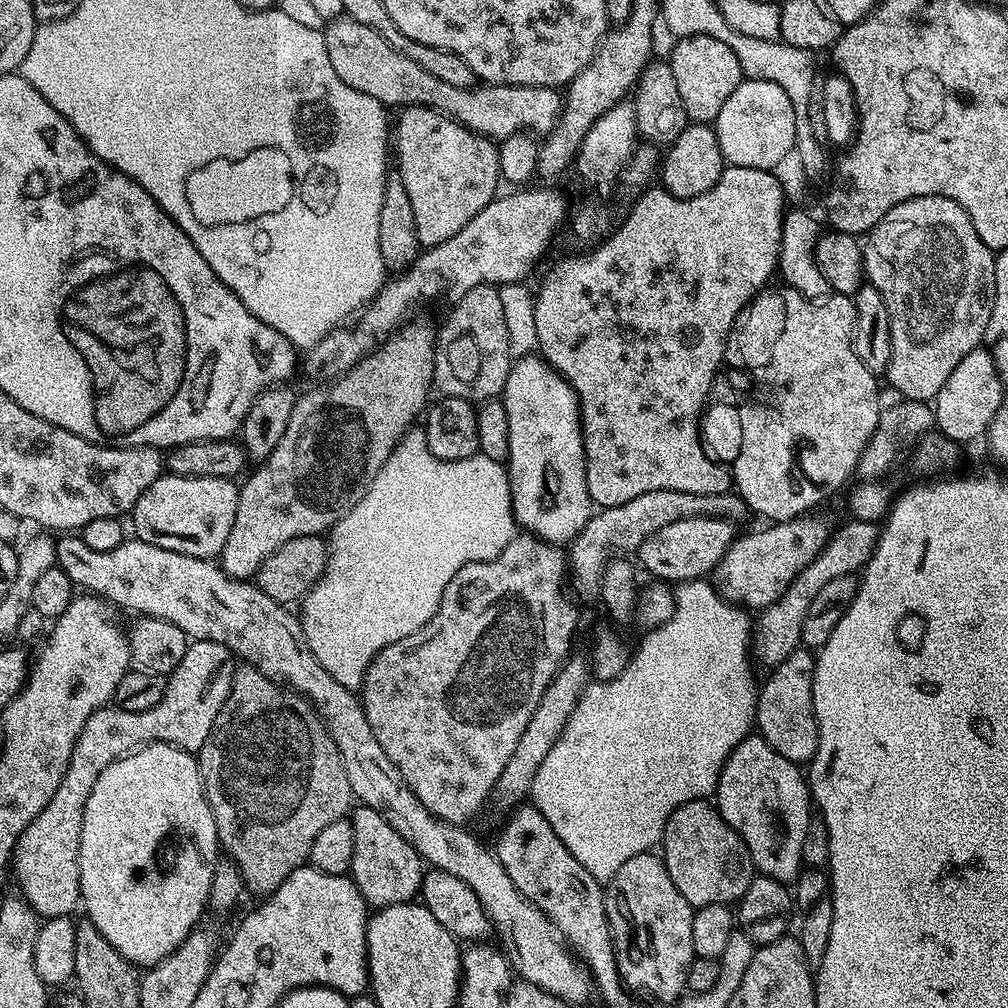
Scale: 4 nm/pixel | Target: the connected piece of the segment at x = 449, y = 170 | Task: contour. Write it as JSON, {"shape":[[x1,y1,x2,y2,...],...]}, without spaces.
{"shape":[[417,104,405,107,404,112,400,116,400,121,394,124,394,164,402,178,402,186,406,186,406,194,410,194,410,207,414,210,414,226,418,226,418,238,424,248,433,248,442,242,446,242,446,238,454,238,454,234,458,234,458,230,462,230,462,226,466,226,466,222,470,222,470,218,474,218,474,214,478,214,478,210,482,210,487,204,496,199,498,189,496,187,502,184,500,179,500,167,498,166,499,147,486,136,480,136,477,132,471,132,466,126,462,126,456,120,452,120,449,116,444,116,441,112,435,112,433,108,423,108]]}

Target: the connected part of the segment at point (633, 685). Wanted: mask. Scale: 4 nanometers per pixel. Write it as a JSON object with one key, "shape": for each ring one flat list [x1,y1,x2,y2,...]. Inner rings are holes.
{"shape":[[701,578,682,580,675,585,674,610,670,618,666,623,643,633,644,641,637,646,636,652,634,648,622,674,618,674,613,680,589,683,578,698,558,742,554,742,550,754,542,758,542,766,538,766,538,774,534,774,530,793,531,803,535,804,536,809,548,819,550,826,554,826,554,834,558,834,566,850,570,850,570,854,574,854,574,858,578,858,578,862,582,862,582,866,590,870,595,880,610,881,629,858,634,858,634,854,653,851,663,841,666,822,670,814,678,810,678,806,691,800,711,797,719,786,719,776,722,774,724,763,738,744,753,731,758,695,758,679,756,680,755,674,752,673,754,664,750,659,754,624,745,609,725,600,713,585,712,589,707,584,708,582,707,579]]}

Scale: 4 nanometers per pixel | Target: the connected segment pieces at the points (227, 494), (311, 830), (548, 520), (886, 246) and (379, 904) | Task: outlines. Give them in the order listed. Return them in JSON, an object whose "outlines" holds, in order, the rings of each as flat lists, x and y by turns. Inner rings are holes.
{"outlines":[[[161,474,138,498,130,519,139,539,162,546,162,550,174,550,203,560,216,558,222,546,226,546,226,538,230,538,239,497,239,487,226,478,182,478]],[[241,663,237,667,236,673,232,675,232,689,210,730,210,738,206,738,206,742,200,748,198,763,204,797,214,814,214,826,219,847,223,851,225,848,228,851,225,852,227,859,234,861,238,866,240,877,244,879,244,887,249,893,271,894,275,888,282,886,282,882,286,882,286,878,290,878,290,874,294,874,294,870,305,867,308,864,310,846,314,846,314,838,318,838,318,833,324,827,330,826,330,822,345,819,354,804,354,797,350,790,350,778,346,778,346,766,342,766,342,754,338,754,338,746,334,746,334,738,330,738,324,725,324,719,316,713,316,709,313,708,310,701,285,685,275,684,252,664]],[[536,354,513,363,502,399,510,422,506,467,517,525,547,544,571,545,594,511,586,482,580,399,568,381]],[[916,196,894,206,867,233,863,249,867,283,882,294,890,318,888,384,904,400,935,401,954,366,985,343,994,294,993,249,978,238,966,210,941,196]],[[360,806,351,813,350,819,354,826,354,858,350,875,369,909,379,910,415,901,424,880,426,864,414,846,410,846,410,842,406,842,406,838,402,838,402,834,398,834,378,810]]]}

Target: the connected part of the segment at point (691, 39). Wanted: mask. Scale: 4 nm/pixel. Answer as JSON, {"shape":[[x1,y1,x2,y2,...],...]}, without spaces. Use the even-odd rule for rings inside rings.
{"shape":[[682,36,675,41,672,57,666,63,674,70,678,85,678,94,686,110,689,121,698,124,712,124,718,118,718,112,725,105,726,98,745,79,744,67,738,62,734,50,715,38,705,36]]}

